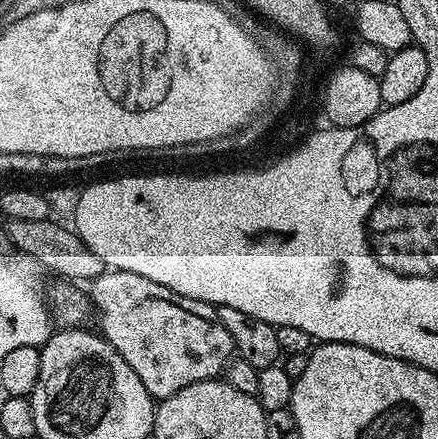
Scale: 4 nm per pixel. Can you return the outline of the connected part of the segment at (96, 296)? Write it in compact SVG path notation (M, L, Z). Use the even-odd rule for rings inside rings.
M112 268L88 283L87 293L95 307L95 322L97 318L101 325L101 337L131 364L131 372L143 380L143 388L155 400L175 396L187 384L220 379L234 357L231 332L223 328L217 307L209 302L179 296L147 276Z

